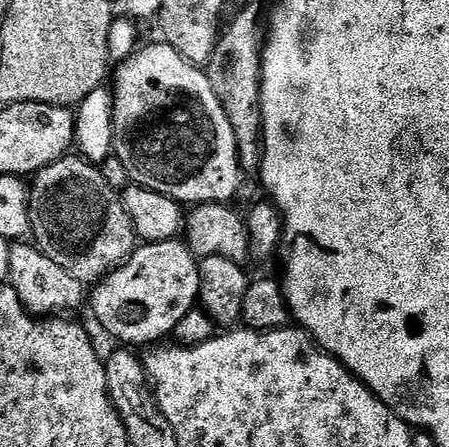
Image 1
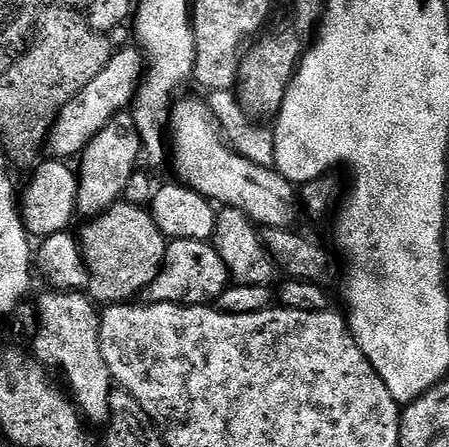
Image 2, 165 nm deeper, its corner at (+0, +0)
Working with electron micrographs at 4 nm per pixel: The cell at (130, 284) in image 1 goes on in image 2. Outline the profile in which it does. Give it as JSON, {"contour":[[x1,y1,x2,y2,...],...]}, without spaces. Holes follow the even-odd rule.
{"contour":[[172,240,164,255,164,267,148,289,153,303,208,306,230,287,228,268,207,240]]}

